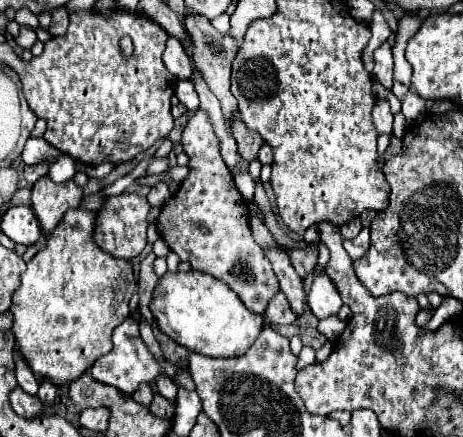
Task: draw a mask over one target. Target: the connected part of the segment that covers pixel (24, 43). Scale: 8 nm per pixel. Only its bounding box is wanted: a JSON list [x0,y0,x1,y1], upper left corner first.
[16,26,36,48]

